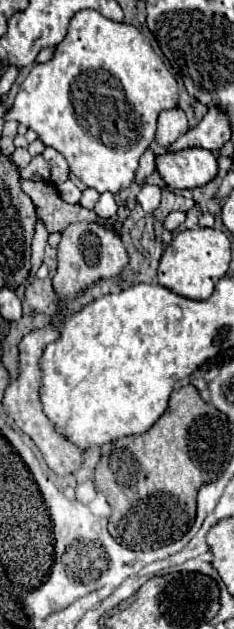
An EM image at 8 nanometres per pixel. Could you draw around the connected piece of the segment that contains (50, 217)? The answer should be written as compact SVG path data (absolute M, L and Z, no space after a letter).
M20 177L22 191L34 201L36 215L48 229L48 233L62 233L70 223L84 221L84 223L98 223L94 211L84 209L82 205L66 203L56 187L50 181L30 181Z

